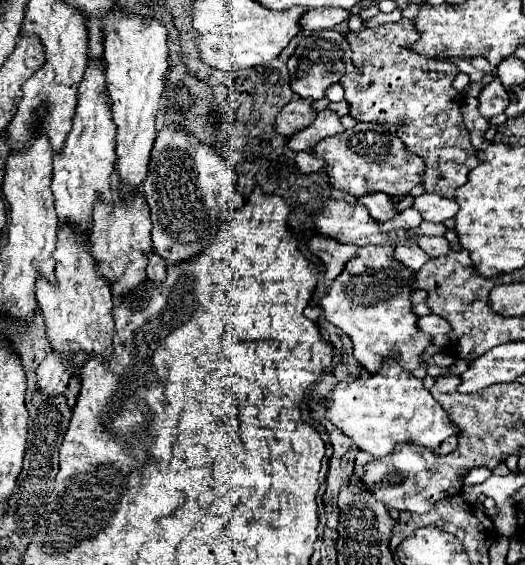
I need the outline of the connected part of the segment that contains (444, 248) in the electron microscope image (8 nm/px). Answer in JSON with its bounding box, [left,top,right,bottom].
[416,235,450,257]

